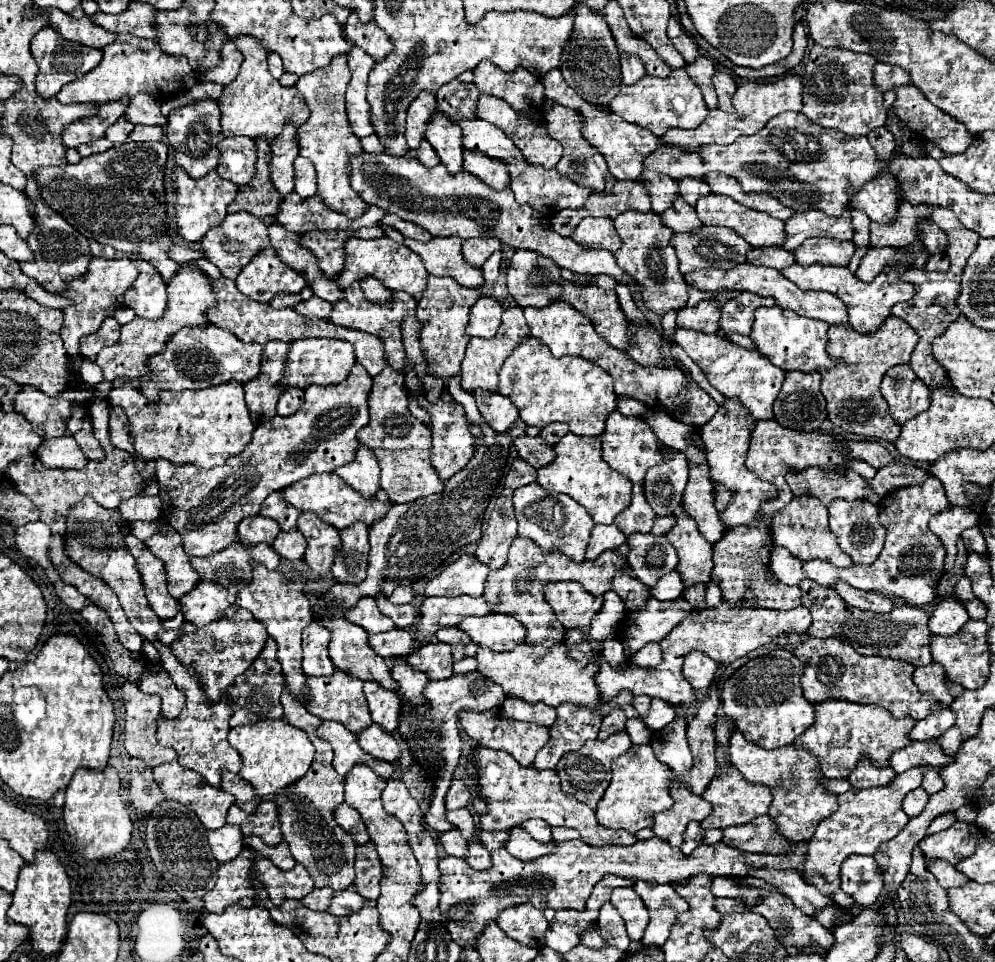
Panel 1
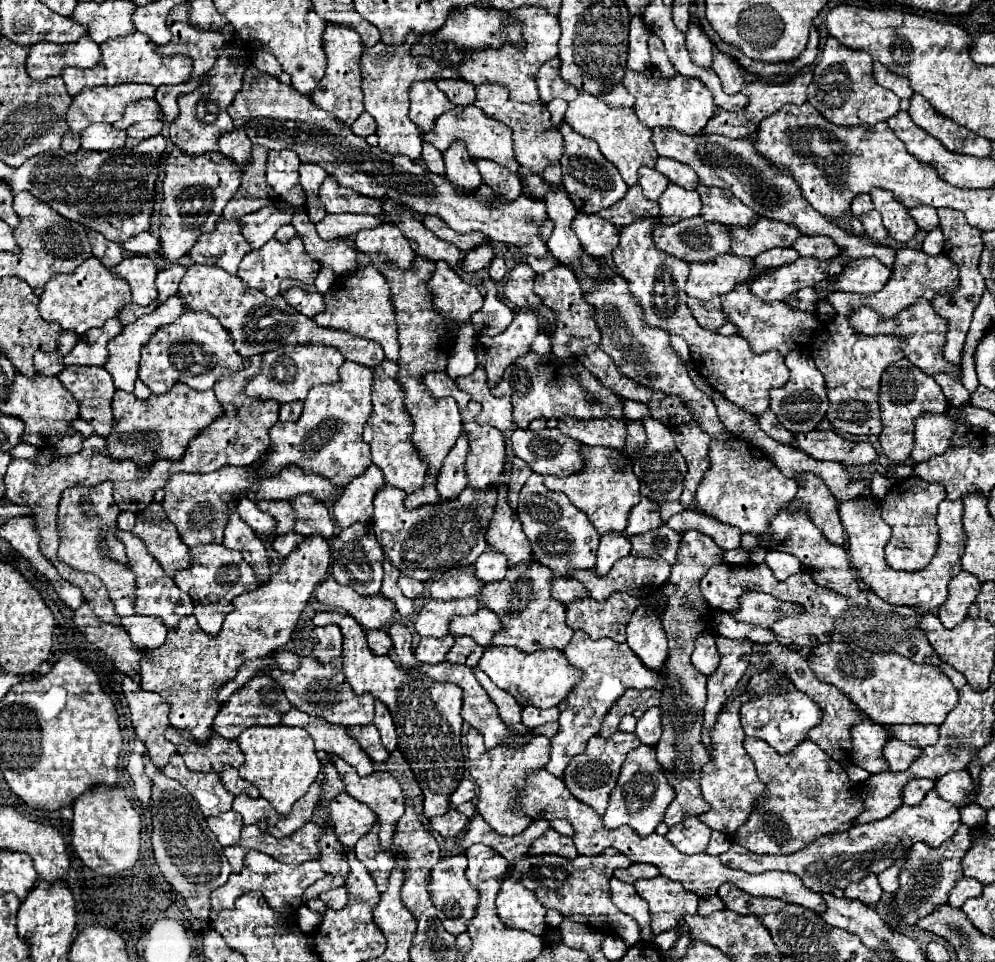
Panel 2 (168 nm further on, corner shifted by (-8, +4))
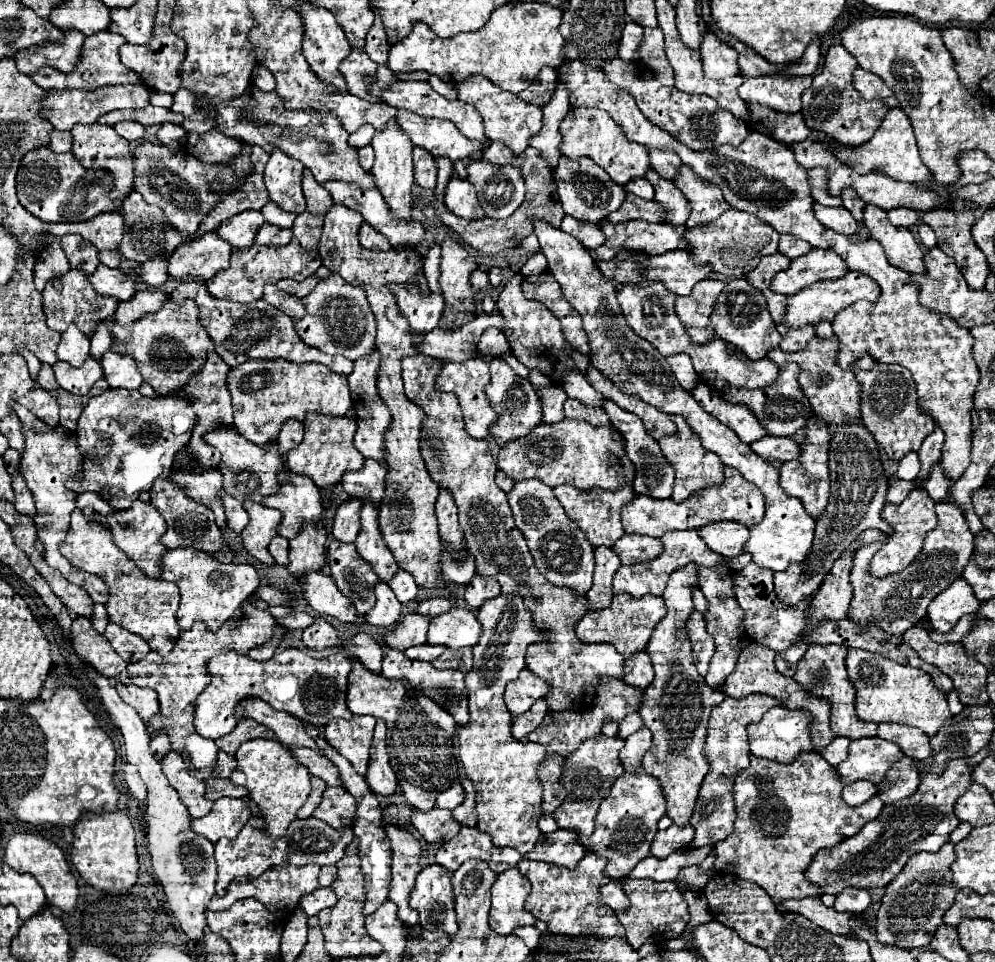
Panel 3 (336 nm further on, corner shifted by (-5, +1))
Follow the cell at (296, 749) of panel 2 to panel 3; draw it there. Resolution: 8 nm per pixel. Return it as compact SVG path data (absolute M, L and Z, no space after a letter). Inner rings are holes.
M253 739L249 743L243 743L235 755L237 767L231 773L231 783L241 785L249 791L249 799L257 803L261 817L267 823L267 829L273 835L283 835L291 821L297 819L297 811L305 805L311 783L309 783L309 771L301 767L299 763L293 763L289 749L281 747L275 739Z

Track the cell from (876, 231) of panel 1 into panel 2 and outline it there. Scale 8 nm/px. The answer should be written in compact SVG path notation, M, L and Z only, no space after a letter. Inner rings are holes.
M874 210L866 216L862 216L862 224L864 224L864 230L866 230L866 236L876 242L876 244L884 244L888 240L888 230L884 228L882 224L882 218L880 214Z

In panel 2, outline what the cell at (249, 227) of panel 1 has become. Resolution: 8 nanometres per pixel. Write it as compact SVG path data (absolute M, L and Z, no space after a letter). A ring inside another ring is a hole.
M220 218L214 232L200 236L196 246L188 252L188 256L196 264L218 266L228 274L236 274L240 260L246 252L252 250L250 242L244 238L238 220Z

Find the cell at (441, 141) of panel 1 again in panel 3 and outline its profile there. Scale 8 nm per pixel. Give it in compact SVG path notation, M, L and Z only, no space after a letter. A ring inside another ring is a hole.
M453 177L449 181L447 191L445 191L445 207L453 215L467 221L477 221L485 217L485 211L477 201L477 193L473 191L473 185L467 179Z

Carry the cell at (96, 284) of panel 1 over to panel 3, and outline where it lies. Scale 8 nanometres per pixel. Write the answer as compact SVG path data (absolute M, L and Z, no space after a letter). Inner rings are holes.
M69 269L61 277L61 283L63 283L63 291L53 291L51 285L47 285L45 291L43 291L43 311L45 311L45 317L47 317L47 325L51 329L63 333L69 323L75 323L85 335L91 337L93 323L97 323L97 319L105 319L105 317L109 317L109 315L113 315L117 311L119 301L109 299L105 295L97 295L93 291L93 287L89 287L87 275L81 275L81 271Z

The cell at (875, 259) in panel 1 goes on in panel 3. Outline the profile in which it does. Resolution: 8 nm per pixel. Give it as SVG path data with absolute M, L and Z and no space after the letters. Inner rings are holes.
M849 271L845 277L841 279L829 279L829 281L817 281L809 287L805 287L803 291L799 291L797 295L789 295L785 301L785 317L783 317L783 325L799 329L805 325L817 325L821 321L829 321L833 323L835 315L853 305L855 301L877 301L879 299L879 285L869 279L869 275L865 273L857 273L857 271Z

